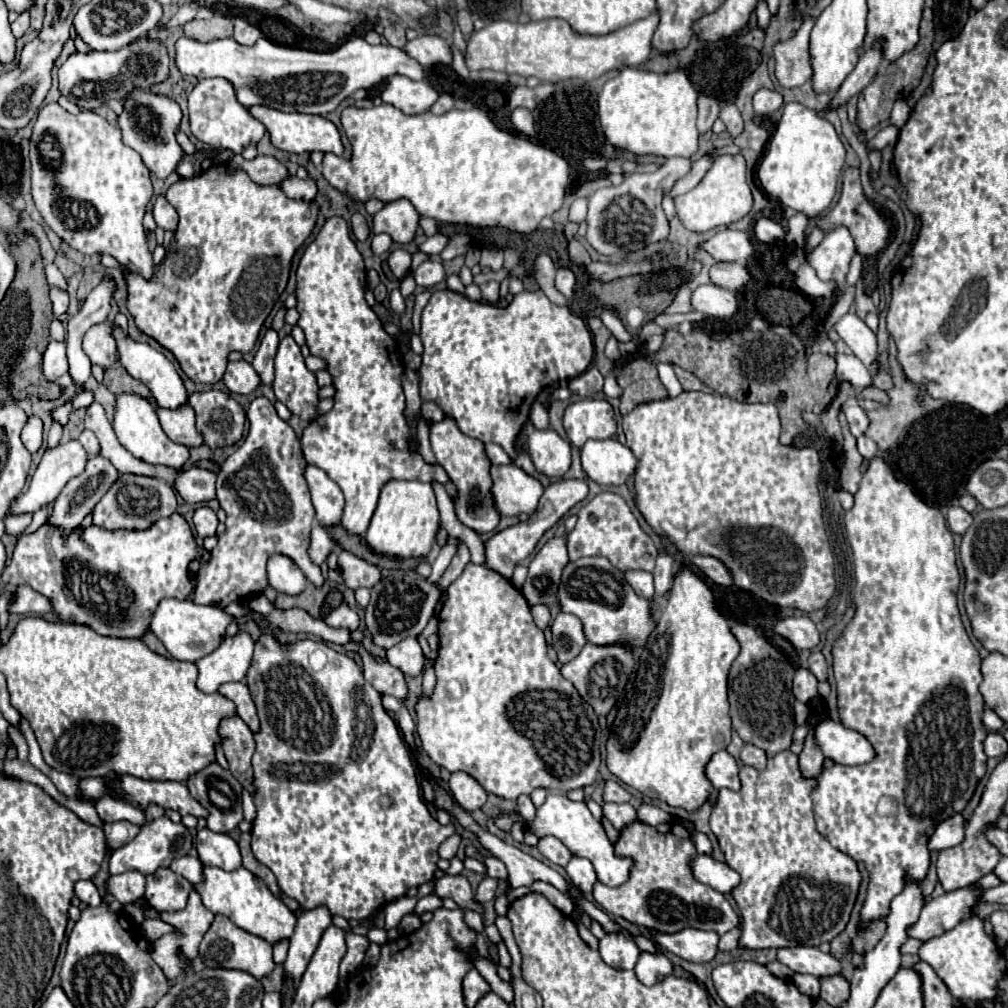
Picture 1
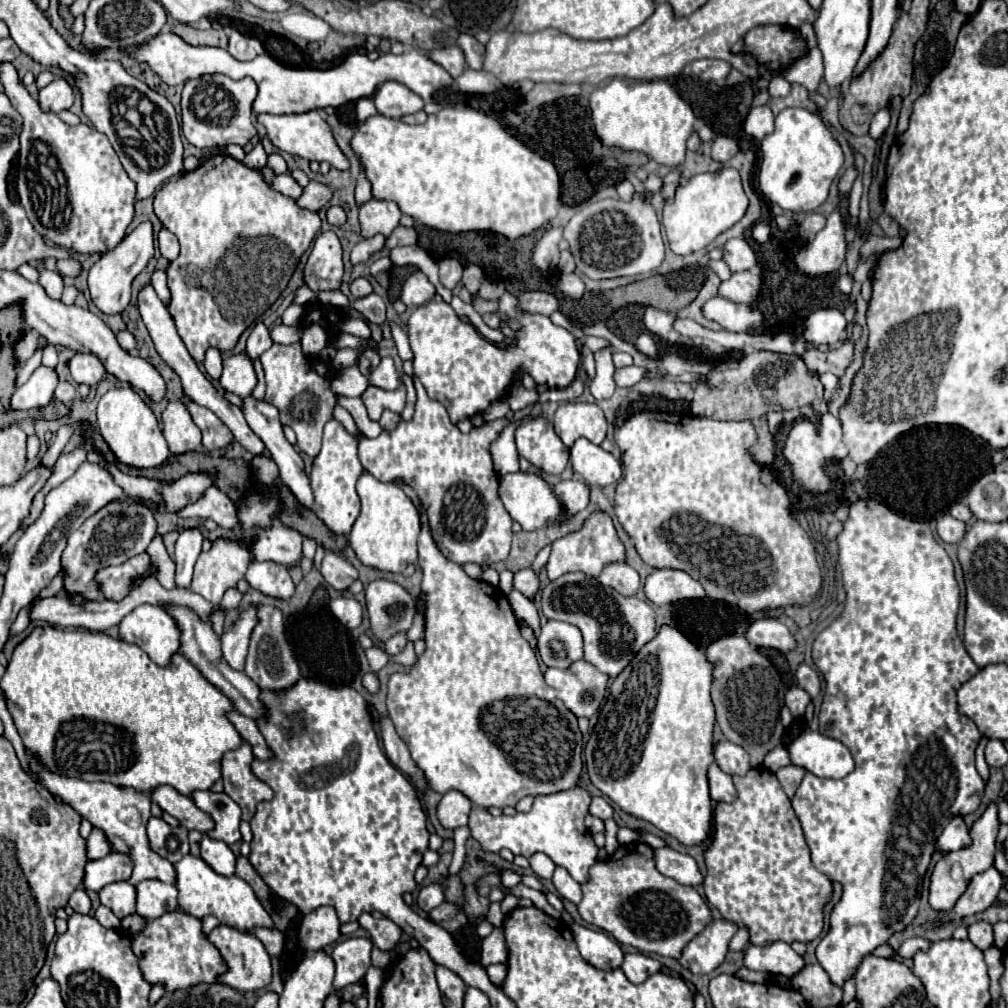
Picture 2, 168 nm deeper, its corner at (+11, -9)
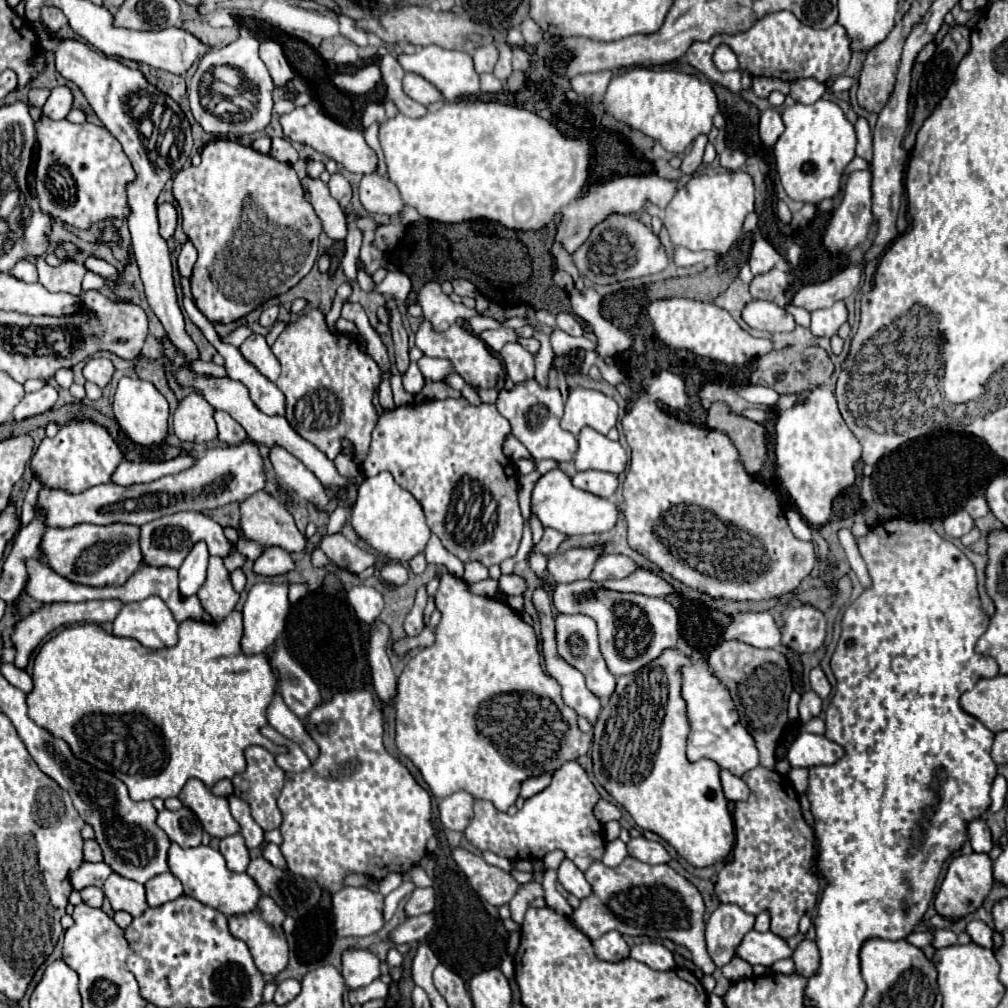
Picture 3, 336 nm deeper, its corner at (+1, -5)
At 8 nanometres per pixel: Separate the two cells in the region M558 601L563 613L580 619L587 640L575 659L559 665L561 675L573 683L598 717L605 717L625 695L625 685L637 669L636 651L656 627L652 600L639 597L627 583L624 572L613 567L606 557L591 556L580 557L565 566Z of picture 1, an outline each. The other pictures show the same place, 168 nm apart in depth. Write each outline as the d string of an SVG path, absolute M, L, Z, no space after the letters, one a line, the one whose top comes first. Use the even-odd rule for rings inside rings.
M580 557L563 569L558 590L558 601L563 613L576 615L583 624L588 643L608 645L619 643L637 651L656 627L652 600L639 597L627 583L624 572L613 567L606 557Z
M587 642L575 659L559 665L559 668L561 675L573 683L579 695L593 707L595 714L605 717L625 695L625 685L635 676L637 664L636 651L623 644L593 645Z

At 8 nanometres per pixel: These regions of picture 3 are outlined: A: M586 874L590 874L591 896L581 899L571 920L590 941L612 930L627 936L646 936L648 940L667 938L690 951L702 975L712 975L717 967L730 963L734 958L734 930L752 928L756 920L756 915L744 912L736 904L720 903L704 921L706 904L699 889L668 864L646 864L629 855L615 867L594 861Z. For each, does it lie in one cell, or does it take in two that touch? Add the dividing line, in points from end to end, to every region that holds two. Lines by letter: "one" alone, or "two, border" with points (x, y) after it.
A: two, border (707, 922), (704, 929), (706, 950), (709, 958), (717, 966)

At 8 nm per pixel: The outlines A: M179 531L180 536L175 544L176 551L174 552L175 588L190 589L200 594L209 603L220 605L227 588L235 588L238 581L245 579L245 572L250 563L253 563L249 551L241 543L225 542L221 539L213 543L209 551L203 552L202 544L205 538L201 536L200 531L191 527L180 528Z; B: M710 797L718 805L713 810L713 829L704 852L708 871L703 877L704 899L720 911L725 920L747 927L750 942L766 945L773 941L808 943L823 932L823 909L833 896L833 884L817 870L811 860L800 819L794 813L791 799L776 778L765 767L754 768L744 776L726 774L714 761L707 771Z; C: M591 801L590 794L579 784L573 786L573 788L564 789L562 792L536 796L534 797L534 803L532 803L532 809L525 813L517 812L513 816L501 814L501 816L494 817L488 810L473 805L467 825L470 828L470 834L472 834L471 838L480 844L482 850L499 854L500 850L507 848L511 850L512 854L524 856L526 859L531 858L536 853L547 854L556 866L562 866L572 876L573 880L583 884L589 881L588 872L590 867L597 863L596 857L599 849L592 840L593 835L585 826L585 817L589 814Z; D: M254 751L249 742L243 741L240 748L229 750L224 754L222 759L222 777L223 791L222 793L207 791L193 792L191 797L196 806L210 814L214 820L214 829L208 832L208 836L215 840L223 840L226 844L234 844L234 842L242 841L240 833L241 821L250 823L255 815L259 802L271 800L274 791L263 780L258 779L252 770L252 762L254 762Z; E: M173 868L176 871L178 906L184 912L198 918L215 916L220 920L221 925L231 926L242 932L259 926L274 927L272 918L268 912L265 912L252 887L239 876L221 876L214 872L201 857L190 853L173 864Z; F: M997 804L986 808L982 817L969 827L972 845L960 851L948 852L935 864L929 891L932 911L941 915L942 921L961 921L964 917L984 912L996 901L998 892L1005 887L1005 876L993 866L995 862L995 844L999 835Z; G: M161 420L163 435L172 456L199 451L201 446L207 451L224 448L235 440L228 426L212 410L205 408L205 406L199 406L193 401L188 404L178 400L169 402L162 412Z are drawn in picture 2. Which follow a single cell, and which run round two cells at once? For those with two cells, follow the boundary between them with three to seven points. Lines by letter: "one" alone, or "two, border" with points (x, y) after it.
A: two, border (202, 551), (195, 561), (190, 588)
B: two, border (733, 775), (732, 783), (736, 790), (736, 799), (730, 802), (720, 801), (718, 803)
C: one
D: two, border (222, 791), (240, 808), (242, 820)
E: one
F: two, border (992, 866), (977, 873), (969, 881), (967, 887), (951, 909), (940, 914)
G: two, border (186, 404), (186, 409), (191, 419), (200, 431), (202, 445)

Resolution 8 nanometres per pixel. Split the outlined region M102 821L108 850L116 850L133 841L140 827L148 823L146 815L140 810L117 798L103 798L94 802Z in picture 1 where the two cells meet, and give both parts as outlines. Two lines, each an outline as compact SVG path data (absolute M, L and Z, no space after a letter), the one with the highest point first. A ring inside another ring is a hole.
M103 798L94 802L97 813L102 823L113 823L117 821L129 821L137 827L144 827L148 823L146 815L140 810L117 798Z
M129 821L104 823L102 829L109 851L124 847L127 843L133 841L140 832L140 828L133 823L129 823Z

